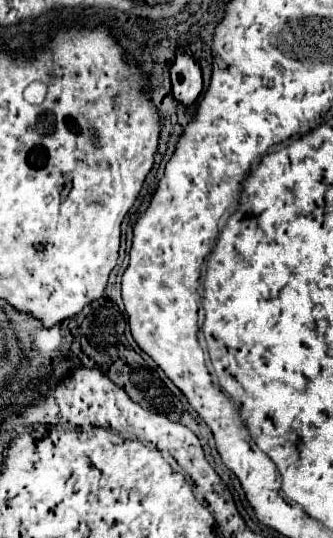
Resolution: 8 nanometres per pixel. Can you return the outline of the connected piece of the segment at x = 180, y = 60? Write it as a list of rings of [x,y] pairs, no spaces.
[[[178,52],[170,68],[172,76],[172,94],[178,104],[190,108],[202,92],[202,74],[200,66],[188,52]]]

